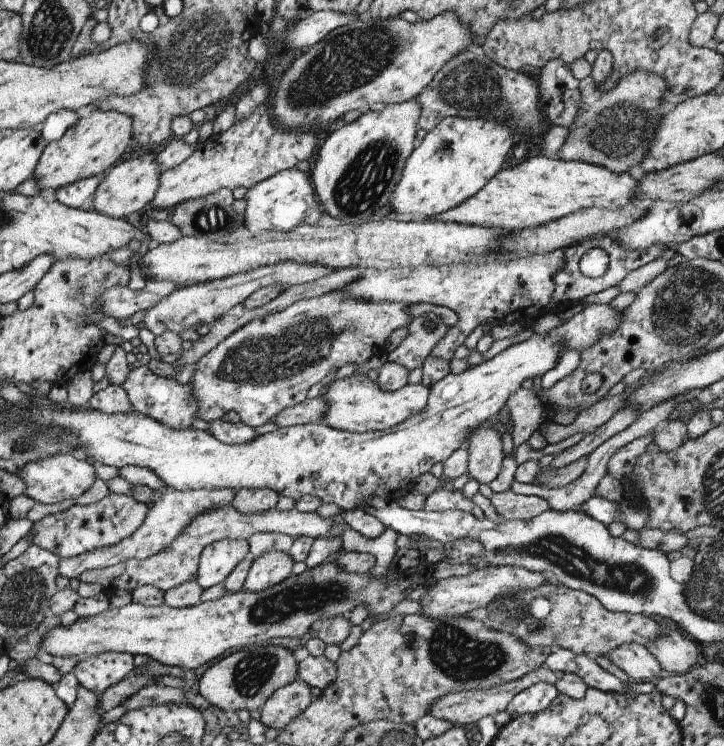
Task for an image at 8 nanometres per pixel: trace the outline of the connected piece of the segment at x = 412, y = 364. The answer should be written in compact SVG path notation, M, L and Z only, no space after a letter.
M430 312L414 318L407 328L406 338L398 344L398 348L387 354L387 362L396 362L412 371L424 365L434 346L446 336L450 327L443 322L442 316Z

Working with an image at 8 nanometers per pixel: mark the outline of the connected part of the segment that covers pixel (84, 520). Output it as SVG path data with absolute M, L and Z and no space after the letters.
M110 493L100 502L90 505L73 505L67 510L46 516L32 524L31 545L54 552L60 558L74 558L92 550L114 546L140 529L151 506L133 497Z

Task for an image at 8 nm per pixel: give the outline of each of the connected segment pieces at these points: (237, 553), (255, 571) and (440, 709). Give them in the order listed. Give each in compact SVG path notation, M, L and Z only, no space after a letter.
M220 540L206 546L199 559L196 582L206 590L220 584L249 554L247 540Z
M269 551L258 558L254 558L248 575L246 576L243 590L258 593L278 582L286 580L292 575L294 560L288 553Z
M543 666L537 670L528 672L522 678L508 682L499 686L494 686L490 689L475 689L454 694L448 694L444 698L440 698L438 702L434 702L434 706L430 706L429 714L434 718L440 718L441 720L448 720L453 724L460 725L466 728L470 726L476 727L478 720L486 716L496 716L502 711L506 711L508 704L518 695L520 692L531 688L539 682L548 682L548 684L555 685L558 680L559 673L549 670Z

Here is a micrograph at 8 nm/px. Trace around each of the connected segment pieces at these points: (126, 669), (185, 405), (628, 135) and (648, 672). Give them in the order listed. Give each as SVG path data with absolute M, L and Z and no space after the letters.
M110 651L82 658L73 672L79 685L99 698L131 675L134 668L132 654Z
M147 366L130 368L130 374L126 376L124 388L128 398L128 408L132 412L144 414L144 416L162 422L162 426L168 426L172 430L186 430L192 428L195 419L198 418L198 400L192 394L192 384L178 384L173 377L160 377L147 369Z
M645 70L625 74L608 89L598 86L590 76L579 84L581 92L578 112L574 122L568 127L564 145L559 150L561 160L582 161L603 166L610 172L620 174L636 164L641 164L659 123L664 115L656 113L663 102L667 89L666 77Z
M630 643L619 646L610 652L608 657L634 682L646 678L654 681L663 673L658 659L641 644Z

